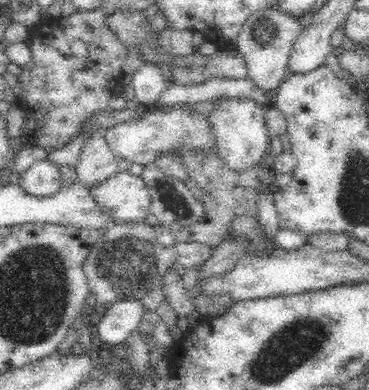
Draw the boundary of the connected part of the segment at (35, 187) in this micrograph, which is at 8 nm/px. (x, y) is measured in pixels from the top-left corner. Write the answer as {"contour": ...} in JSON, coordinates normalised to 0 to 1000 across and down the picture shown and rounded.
{"contour":[[[119,400],[108,415],[51,441],[46,477],[79,505],[114,508],[157,490],[157,464],[141,413]]]}

